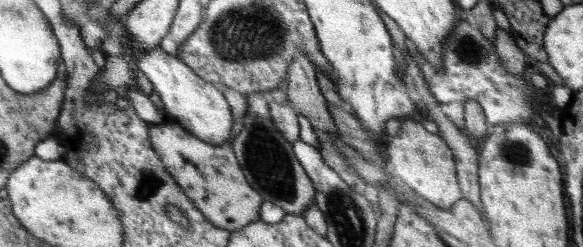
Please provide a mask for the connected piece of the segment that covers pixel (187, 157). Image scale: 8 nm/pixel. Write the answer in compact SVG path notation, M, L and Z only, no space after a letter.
M150 124L149 140L151 148L161 159L167 172L170 172L182 191L186 193L199 212L205 214L207 221L228 231L261 220L262 196L247 182L243 168L238 163L237 154L233 154L233 144L209 144L205 140L173 124Z

